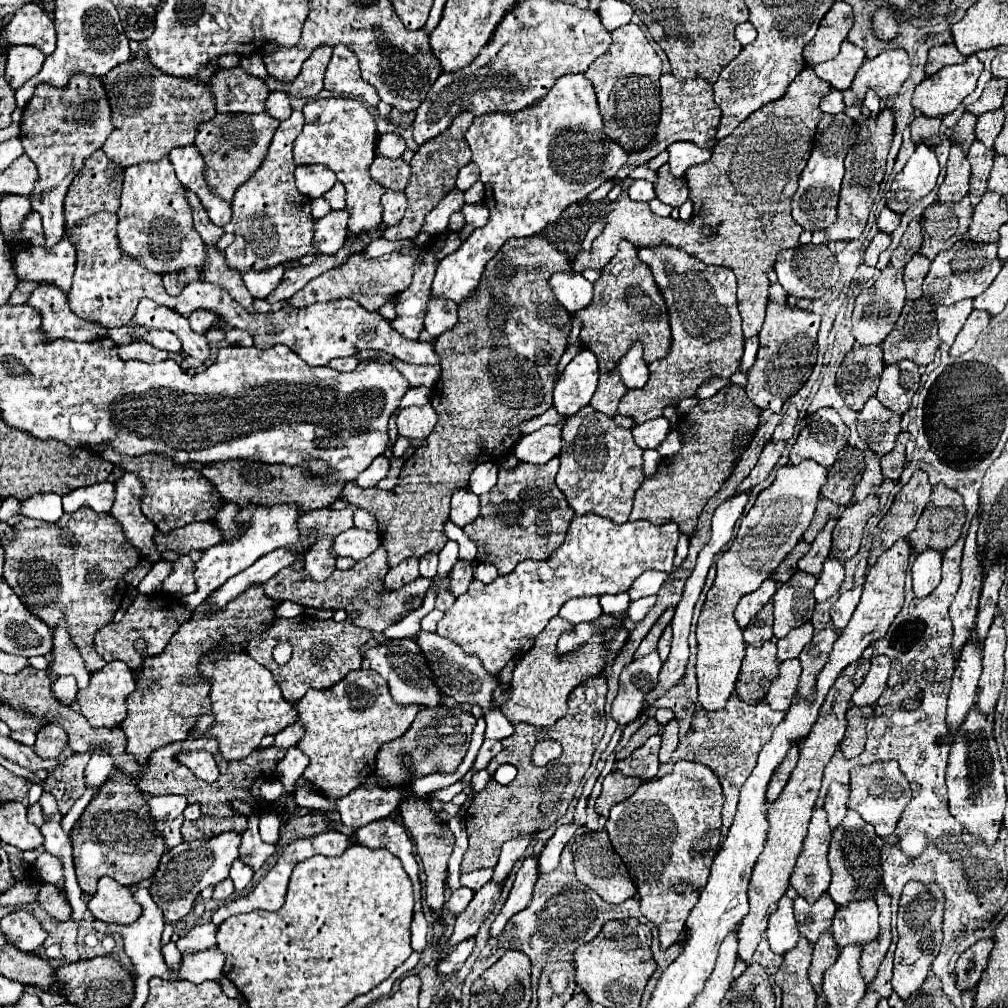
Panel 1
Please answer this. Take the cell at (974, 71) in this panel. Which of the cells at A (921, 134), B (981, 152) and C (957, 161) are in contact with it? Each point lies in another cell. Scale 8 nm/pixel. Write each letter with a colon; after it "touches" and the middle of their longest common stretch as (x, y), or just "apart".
A: touches (928, 116)
B: apart
C: apart

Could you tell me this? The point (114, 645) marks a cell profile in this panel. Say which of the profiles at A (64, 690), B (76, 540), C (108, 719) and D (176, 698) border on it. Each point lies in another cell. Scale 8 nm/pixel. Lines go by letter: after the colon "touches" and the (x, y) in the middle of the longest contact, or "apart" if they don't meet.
A: apart
B: touches (95, 647)
C: touches (123, 662)
D: touches (146, 644)

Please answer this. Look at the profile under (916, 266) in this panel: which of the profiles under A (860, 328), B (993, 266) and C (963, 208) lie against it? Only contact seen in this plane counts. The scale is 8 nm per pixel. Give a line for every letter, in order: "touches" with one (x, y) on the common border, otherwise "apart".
A: touches (904, 284)
B: touches (924, 278)
C: touches (924, 256)

